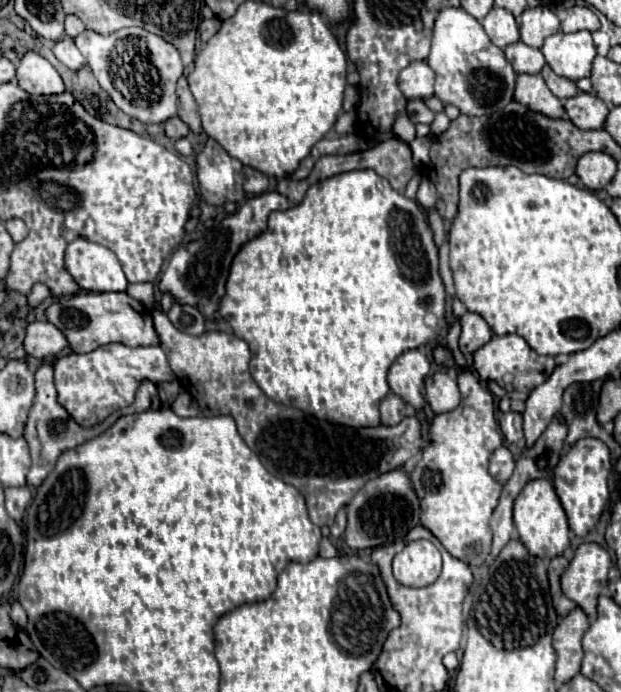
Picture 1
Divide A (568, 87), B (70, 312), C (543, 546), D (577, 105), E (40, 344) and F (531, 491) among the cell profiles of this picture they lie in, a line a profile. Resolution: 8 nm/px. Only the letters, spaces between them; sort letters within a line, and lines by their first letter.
A
B
C F
D
E

